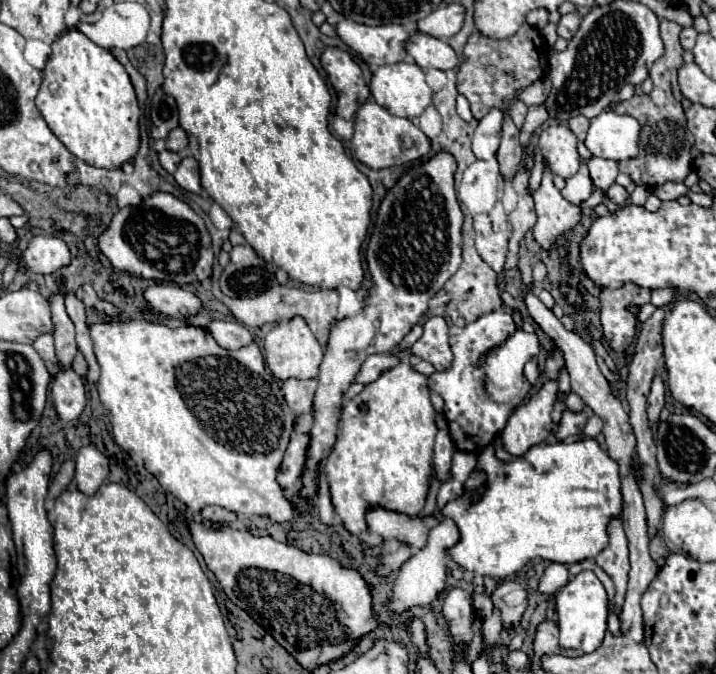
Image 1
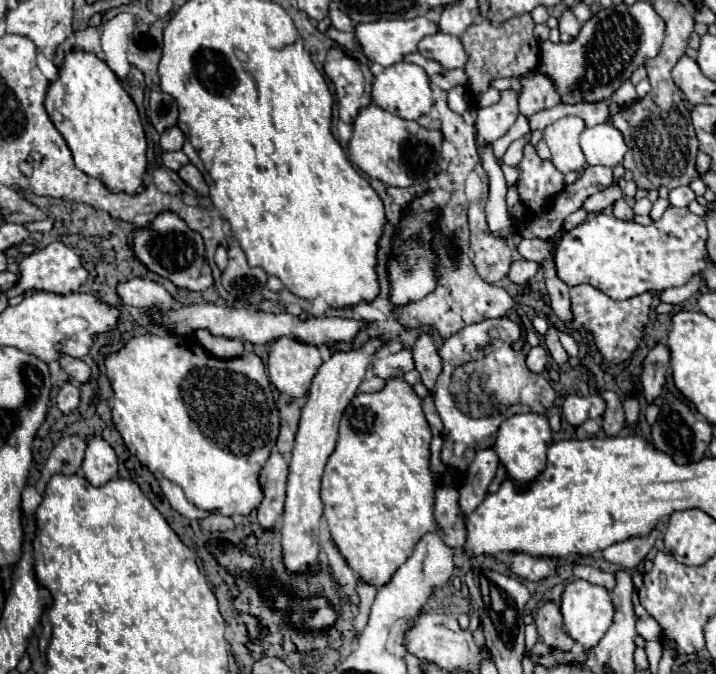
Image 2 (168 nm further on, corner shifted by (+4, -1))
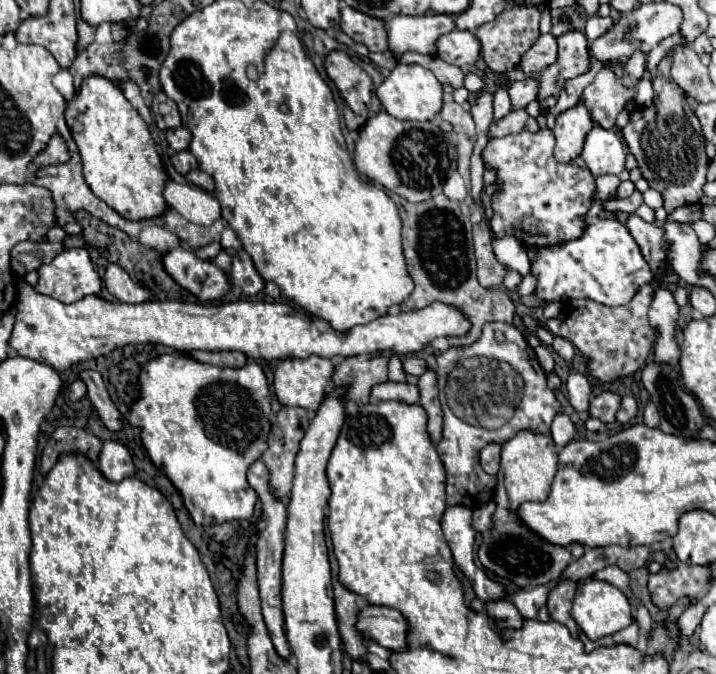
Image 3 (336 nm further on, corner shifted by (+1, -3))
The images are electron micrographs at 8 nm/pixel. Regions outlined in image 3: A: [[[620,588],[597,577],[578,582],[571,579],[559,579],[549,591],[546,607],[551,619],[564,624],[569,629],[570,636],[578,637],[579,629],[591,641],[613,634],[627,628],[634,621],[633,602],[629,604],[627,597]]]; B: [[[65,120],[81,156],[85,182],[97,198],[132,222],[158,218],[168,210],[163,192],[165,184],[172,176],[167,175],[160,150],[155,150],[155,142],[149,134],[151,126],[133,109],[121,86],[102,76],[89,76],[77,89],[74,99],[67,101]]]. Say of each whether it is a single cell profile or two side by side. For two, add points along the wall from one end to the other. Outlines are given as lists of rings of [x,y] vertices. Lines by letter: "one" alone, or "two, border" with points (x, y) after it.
A: two, border (579, 582), (575, 589), (570, 609), (570, 615), (577, 624), (578, 629)
B: one

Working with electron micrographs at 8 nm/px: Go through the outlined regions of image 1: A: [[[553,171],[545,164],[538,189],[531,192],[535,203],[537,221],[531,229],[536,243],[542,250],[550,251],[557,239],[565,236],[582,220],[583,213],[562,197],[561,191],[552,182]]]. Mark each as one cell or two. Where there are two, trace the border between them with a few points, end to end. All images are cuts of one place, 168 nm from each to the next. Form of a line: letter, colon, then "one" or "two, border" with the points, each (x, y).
A: one

